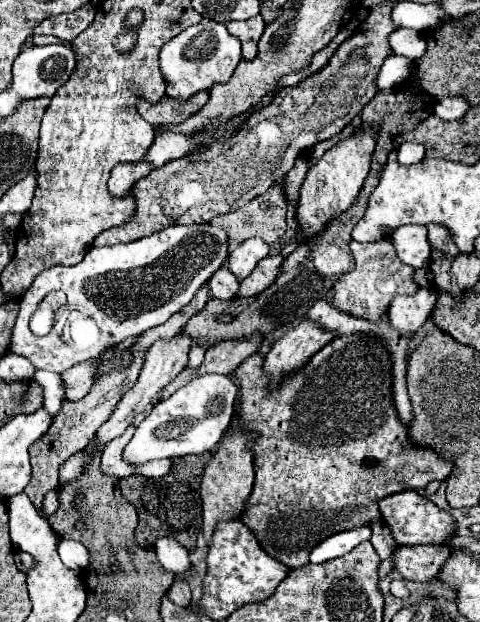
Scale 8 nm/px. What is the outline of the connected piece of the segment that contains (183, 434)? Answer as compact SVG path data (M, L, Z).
M201 375L175 391L171 397L157 401L147 419L135 429L133 439L125 447L125 459L145 463L161 457L183 457L211 451L233 417L237 387L227 375Z

